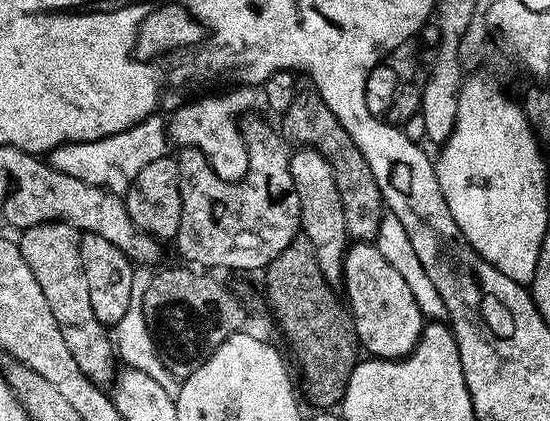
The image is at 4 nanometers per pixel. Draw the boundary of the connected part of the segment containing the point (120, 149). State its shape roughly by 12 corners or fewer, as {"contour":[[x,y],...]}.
{"contour":[[151,116],[119,134],[49,151],[76,180],[125,192],[140,168],[167,157]]}

